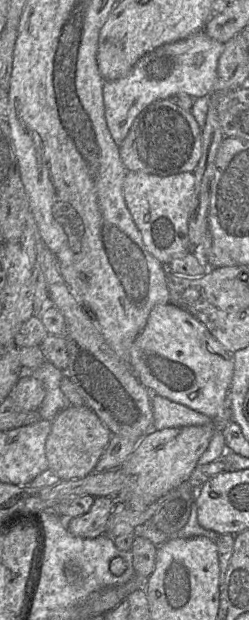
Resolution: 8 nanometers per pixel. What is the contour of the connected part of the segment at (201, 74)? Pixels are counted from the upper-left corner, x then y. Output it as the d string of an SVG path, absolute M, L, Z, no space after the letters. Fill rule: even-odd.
M204 29L182 40L164 44L141 57L131 71L122 78L104 81L103 102L108 129L115 143L119 146L127 136L134 120L140 112L152 102L159 99L169 99L176 93L186 93L193 98L210 95L218 79L218 60L223 53L225 43L209 37Z

